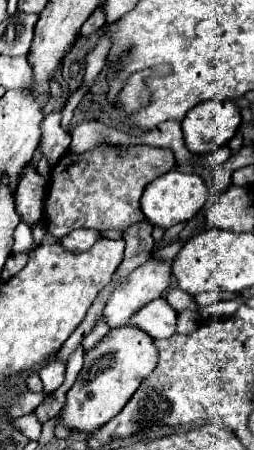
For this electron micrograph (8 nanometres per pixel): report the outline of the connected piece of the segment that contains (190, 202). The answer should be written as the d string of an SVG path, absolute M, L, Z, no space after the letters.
M169 171L161 177L157 177L155 181L151 181L141 197L141 209L147 217L147 221L153 227L173 227L181 221L189 221L193 219L205 205L207 201L207 185L205 181L195 175L195 173L183 173L183 171Z

